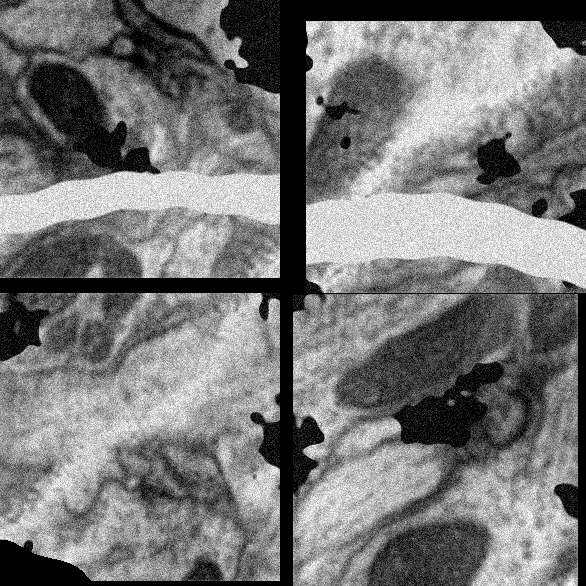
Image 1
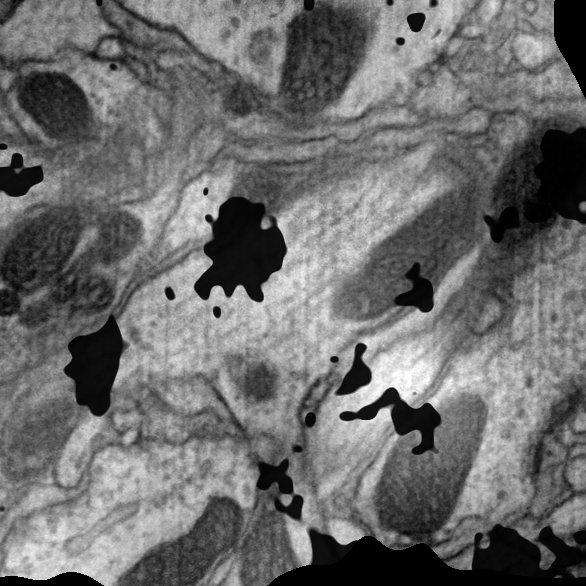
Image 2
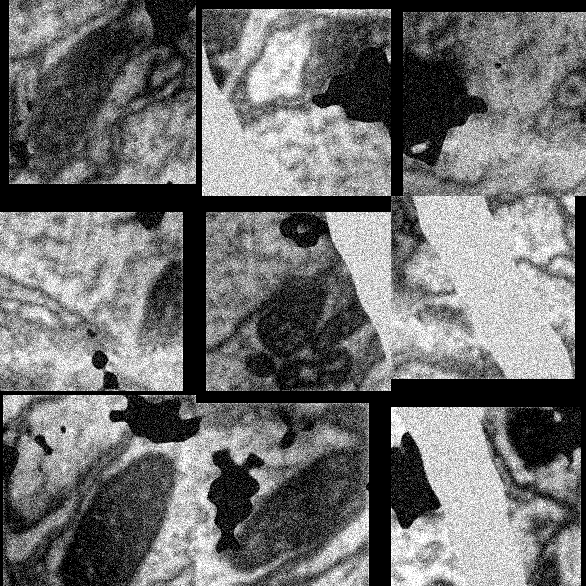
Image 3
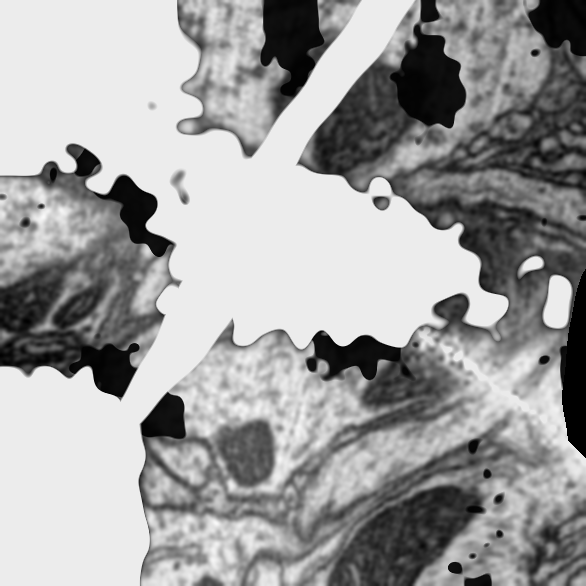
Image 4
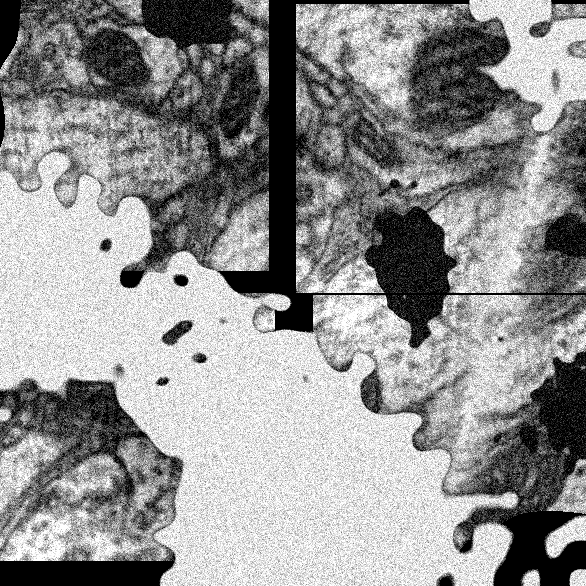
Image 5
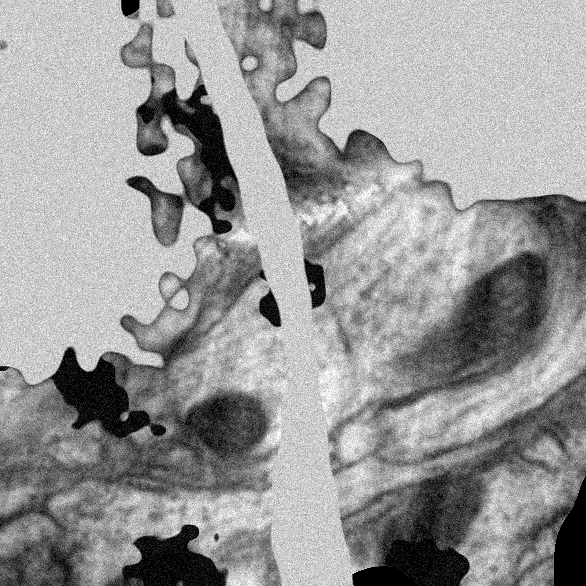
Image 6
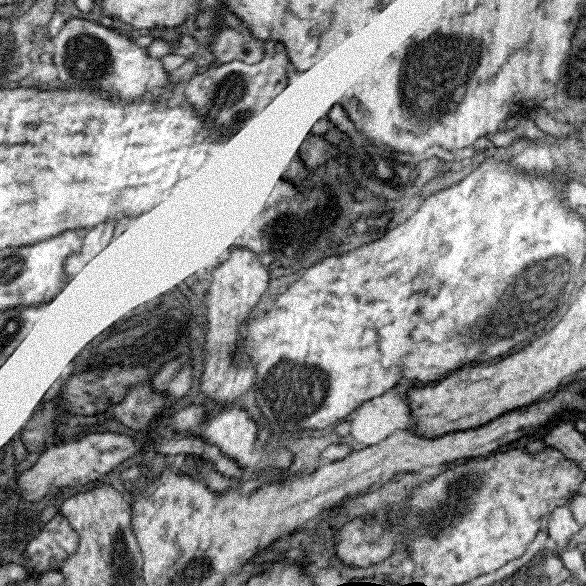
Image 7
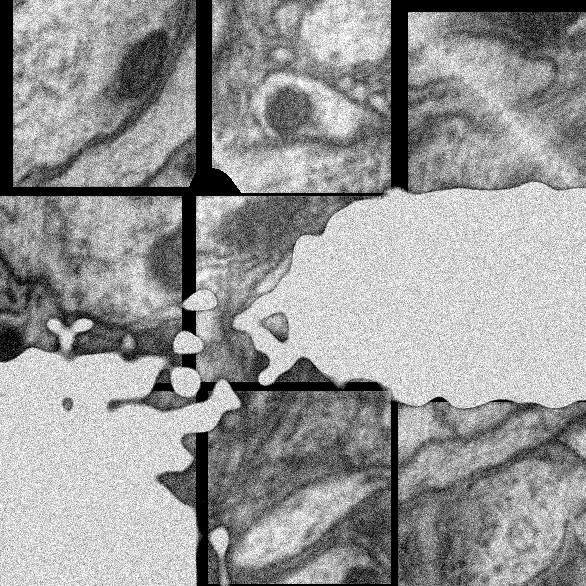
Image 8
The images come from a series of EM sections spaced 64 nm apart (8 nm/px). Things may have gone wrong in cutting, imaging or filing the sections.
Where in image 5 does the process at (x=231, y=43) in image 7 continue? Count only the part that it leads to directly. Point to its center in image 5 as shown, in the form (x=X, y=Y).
(x=237, y=47)

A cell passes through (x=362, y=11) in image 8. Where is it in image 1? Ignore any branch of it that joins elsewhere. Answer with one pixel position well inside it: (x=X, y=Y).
(x=56, y=17)

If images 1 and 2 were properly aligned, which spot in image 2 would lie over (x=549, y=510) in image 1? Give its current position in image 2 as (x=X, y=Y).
(x=537, y=369)

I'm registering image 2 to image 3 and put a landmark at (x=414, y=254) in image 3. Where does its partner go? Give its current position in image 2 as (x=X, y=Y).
(x=11, y=15)

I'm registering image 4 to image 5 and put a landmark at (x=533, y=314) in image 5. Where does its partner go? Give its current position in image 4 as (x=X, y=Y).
(x=435, y=391)

